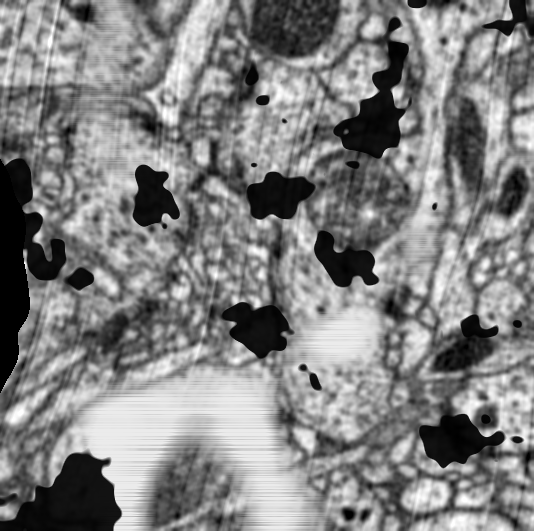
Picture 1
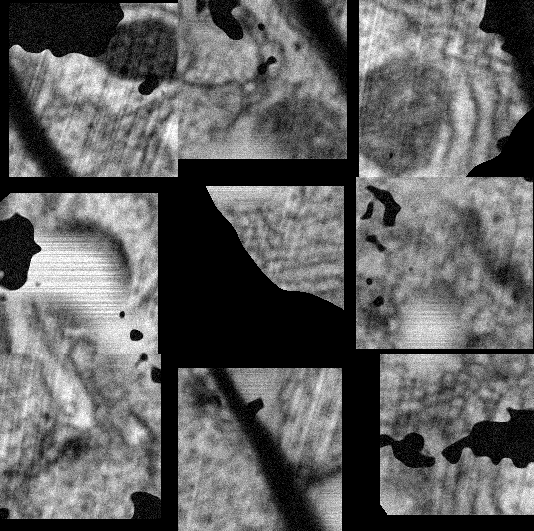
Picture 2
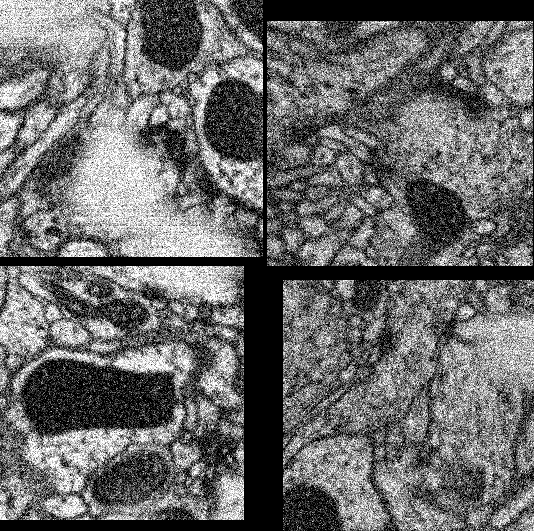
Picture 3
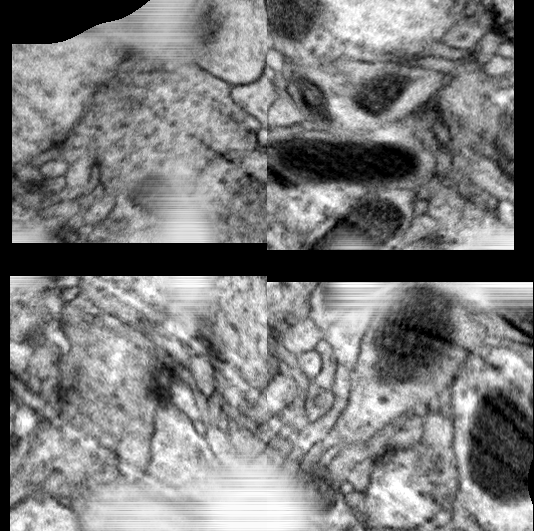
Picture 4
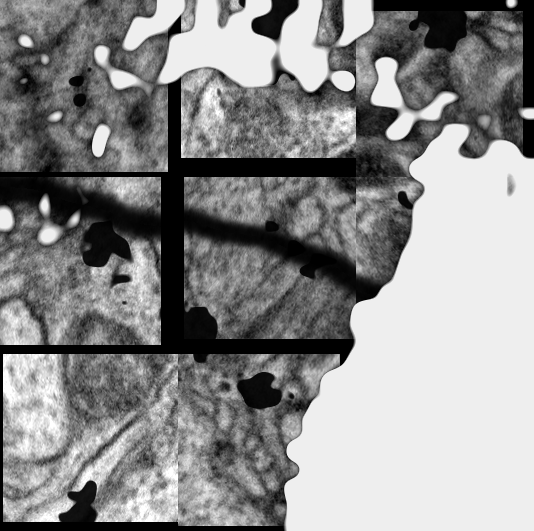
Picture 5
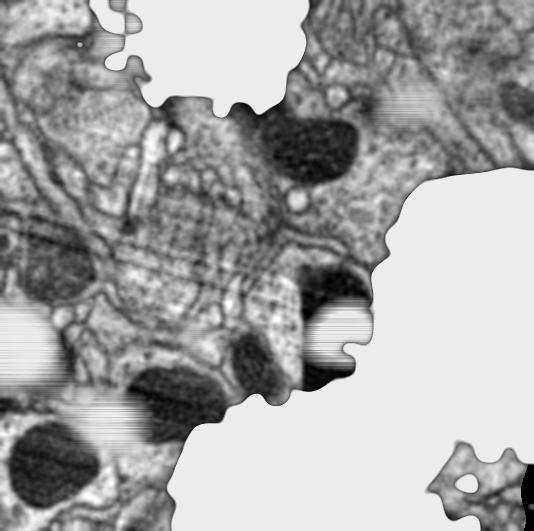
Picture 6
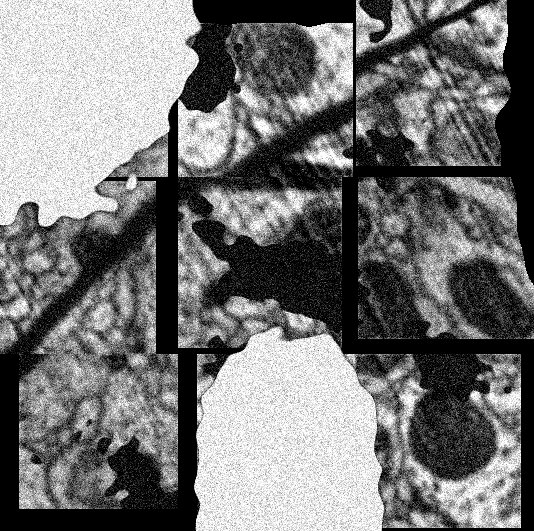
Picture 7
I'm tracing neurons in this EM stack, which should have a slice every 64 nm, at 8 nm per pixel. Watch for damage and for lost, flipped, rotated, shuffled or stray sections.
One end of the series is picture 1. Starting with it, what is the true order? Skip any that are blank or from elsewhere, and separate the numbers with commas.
1, 2, 5, 4, 7, 3, 6

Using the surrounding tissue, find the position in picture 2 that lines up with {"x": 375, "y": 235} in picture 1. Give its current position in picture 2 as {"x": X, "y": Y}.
{"x": 339, "y": 146}

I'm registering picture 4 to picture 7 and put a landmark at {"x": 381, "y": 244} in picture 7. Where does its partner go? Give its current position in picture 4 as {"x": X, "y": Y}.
{"x": 410, "y": 241}

